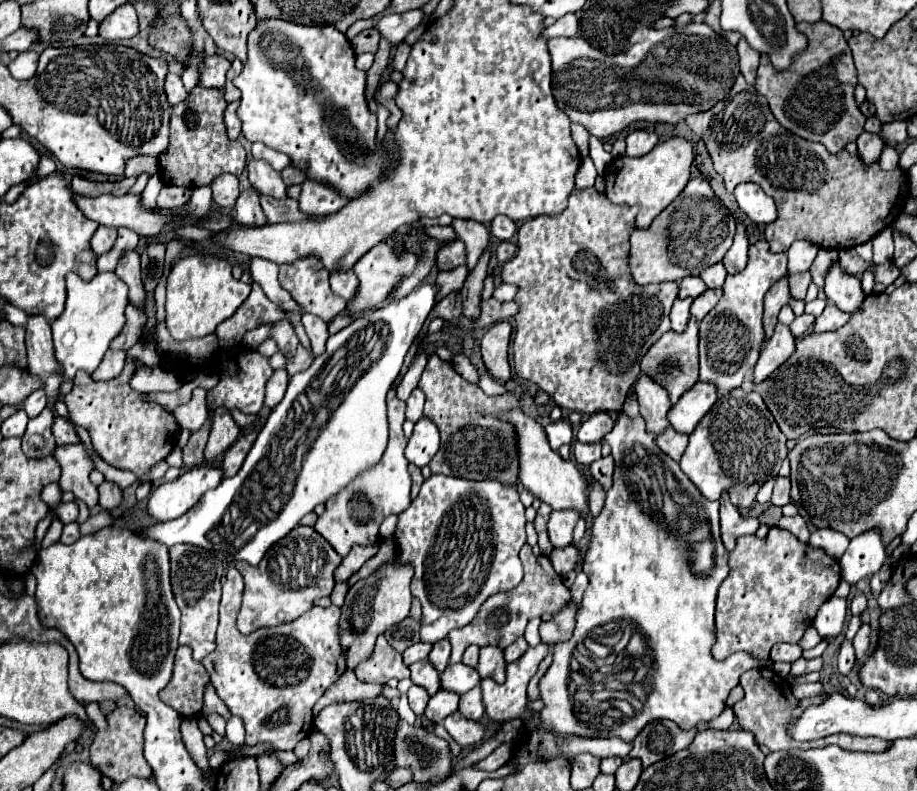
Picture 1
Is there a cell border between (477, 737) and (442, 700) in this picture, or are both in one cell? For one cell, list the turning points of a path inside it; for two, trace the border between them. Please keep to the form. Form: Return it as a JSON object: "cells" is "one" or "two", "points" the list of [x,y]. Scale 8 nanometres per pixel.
{"cells":"two","points":[[441,725],[442,722],[449,715],[451,715],[451,713],[455,713],[455,711],[458,710]]}

